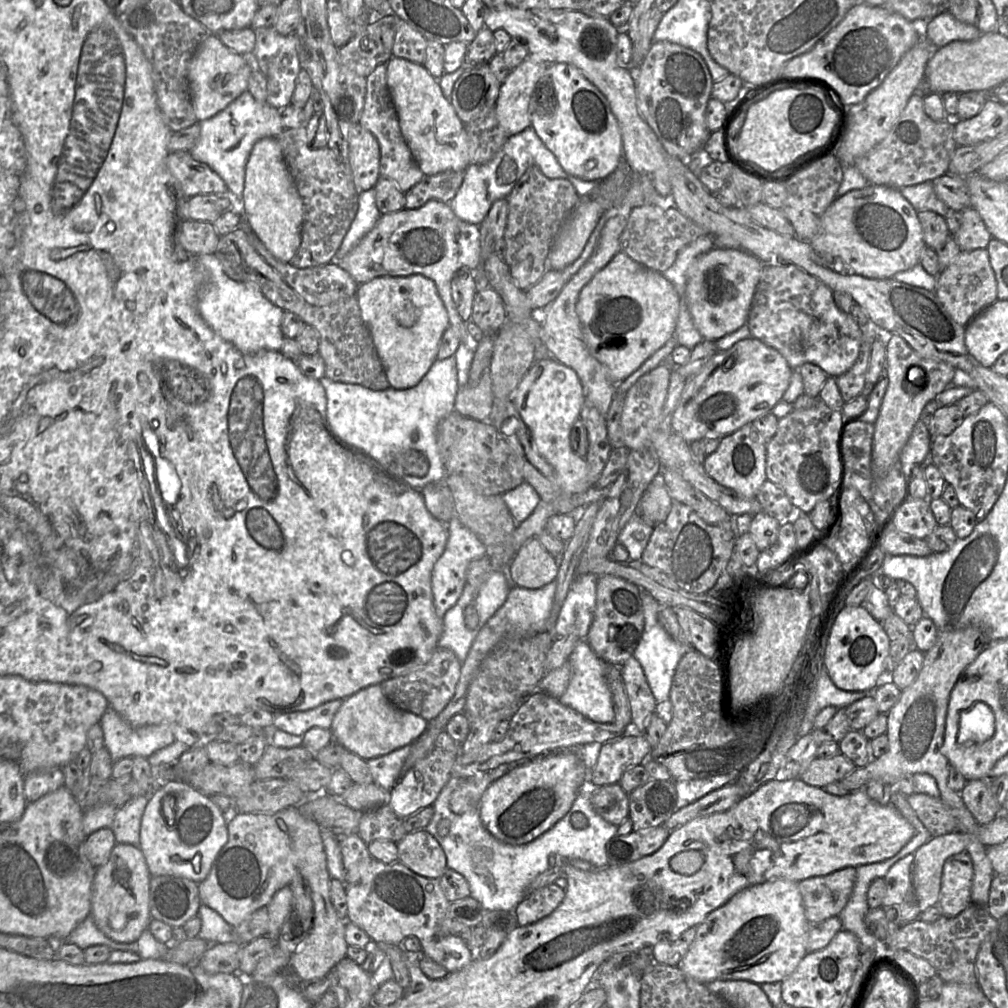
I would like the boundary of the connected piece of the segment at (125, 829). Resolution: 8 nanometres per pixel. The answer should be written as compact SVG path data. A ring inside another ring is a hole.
M138 796L117 809L110 829L116 843L139 846L140 826L149 796Z

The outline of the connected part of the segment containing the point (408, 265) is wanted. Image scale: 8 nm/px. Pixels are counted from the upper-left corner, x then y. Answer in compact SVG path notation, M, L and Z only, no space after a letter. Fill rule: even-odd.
M431 200L417 209L402 209L395 213L381 215L372 228L359 243L338 264L347 271L358 285L381 276L422 275L431 279L437 288L453 328L462 344L470 349L476 349L479 342L473 340L466 330L465 322L461 319L451 296L451 282L460 269L476 270L482 265L480 251L479 226L467 223L458 218L449 203Z

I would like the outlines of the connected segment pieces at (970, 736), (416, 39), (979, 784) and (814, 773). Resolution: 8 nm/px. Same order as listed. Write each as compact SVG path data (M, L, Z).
M987 703L975 704L960 719L958 742L960 744L982 743L995 732L995 716Z
M397 18L392 55L417 64L424 64L427 39L401 18Z
M977 779L967 782L962 792L962 800L979 825L992 822L1002 813L1000 805L989 788L990 779Z
M841 753L831 758L815 757L806 771L799 777L808 785L823 788L833 782L840 782L857 767Z

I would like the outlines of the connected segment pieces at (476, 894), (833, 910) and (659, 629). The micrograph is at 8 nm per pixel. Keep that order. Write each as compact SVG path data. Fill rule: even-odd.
M450 777L434 801L433 817L424 829L441 845L447 867L460 873L467 880L470 896L485 910L514 911L528 895L530 883L549 868L550 855L585 860L596 869L607 866L606 844L617 836L618 826L605 821L594 811L590 795L591 788L596 787L587 787L580 791L568 813L545 833L529 843L511 845L497 840L485 829L478 808L461 815L451 811L451 794L466 780L468 778ZM442 820L450 822L446 836L442 836L438 831L438 825Z
M845 867L798 883L805 916L811 925L838 916L844 909L853 892L856 868Z
M641 589L641 600L645 617L644 630L633 656L641 664L650 690L657 703L670 698L670 689L676 667L685 654L685 648L676 642L658 620L659 603L646 590Z

